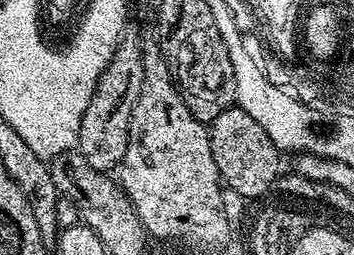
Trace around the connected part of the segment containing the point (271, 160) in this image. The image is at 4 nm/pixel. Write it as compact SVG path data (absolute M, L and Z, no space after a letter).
M237 107L222 109L216 119L209 122L212 159L216 159L219 178L227 189L239 192L245 199L262 197L279 180L278 157L280 151L268 139L268 131L248 115L248 111Z

